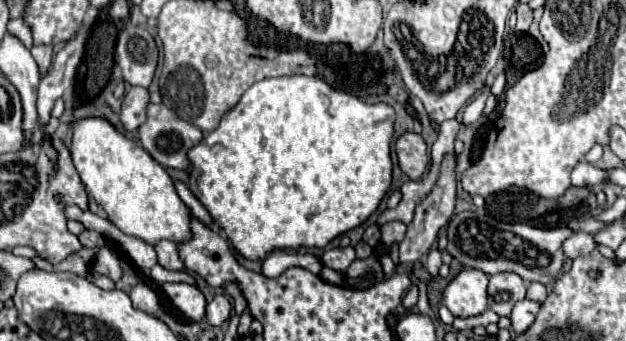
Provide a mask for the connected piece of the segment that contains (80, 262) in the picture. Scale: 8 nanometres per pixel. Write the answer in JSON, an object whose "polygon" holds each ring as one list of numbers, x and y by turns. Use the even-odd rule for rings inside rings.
{"polygon":[[78,250,74,254,70,254,68,258,64,258,62,262,58,264,48,264,46,260,40,260,40,258,34,258,34,264,40,268,40,270,46,270,46,272,74,272,78,276,86,276,88,270,90,270,90,262,92,262,92,250]]}

